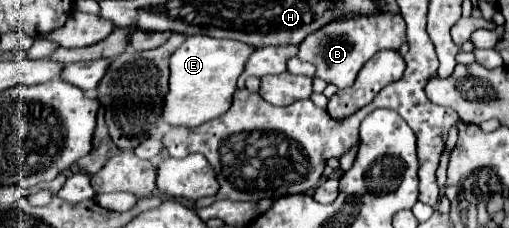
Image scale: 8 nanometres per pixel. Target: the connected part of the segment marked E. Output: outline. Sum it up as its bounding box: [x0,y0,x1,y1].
[162,35,254,127]

